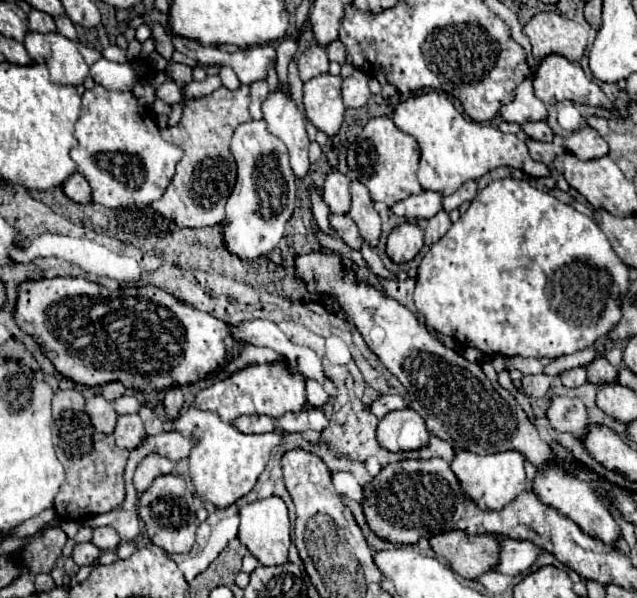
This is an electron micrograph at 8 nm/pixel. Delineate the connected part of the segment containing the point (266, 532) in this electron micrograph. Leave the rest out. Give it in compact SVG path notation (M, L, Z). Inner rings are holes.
M271 496L265 500L257 500L253 504L247 504L239 512L241 524L239 524L239 540L249 548L249 552L259 558L263 566L277 566L287 562L287 550L289 550L289 516L287 506L279 496Z

